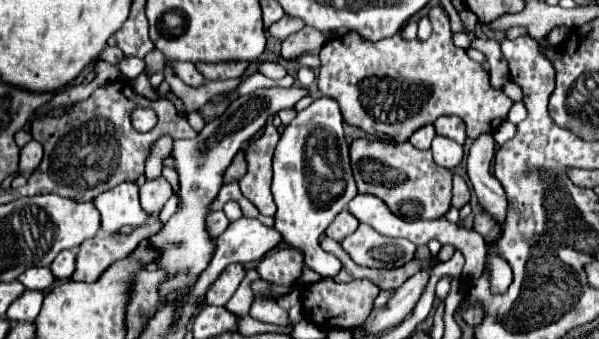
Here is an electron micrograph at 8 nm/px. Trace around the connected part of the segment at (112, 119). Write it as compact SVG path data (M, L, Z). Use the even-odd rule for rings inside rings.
M115 80L99 86L87 100L67 106L63 116L39 116L31 124L31 134L45 148L45 156L41 164L31 174L27 186L23 188L23 196L31 196L37 186L37 194L57 192L61 196L73 200L93 200L105 190L121 182L135 182L139 174L143 174L145 158L151 144L163 136L171 134L173 138L195 138L197 132L189 126L187 118L179 116L173 102L169 100L147 100L137 96L129 82ZM147 104L147 108L159 112L159 124L149 132L137 132L131 126L129 114L139 106Z

